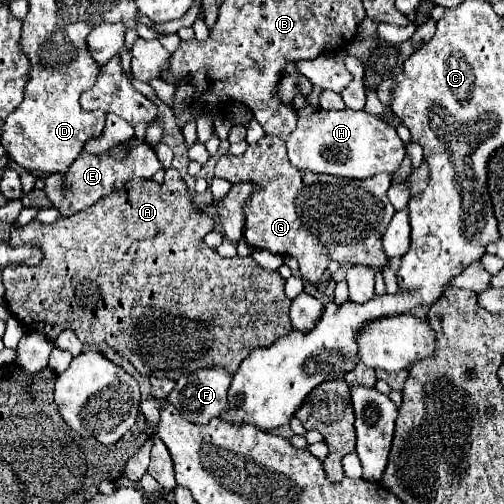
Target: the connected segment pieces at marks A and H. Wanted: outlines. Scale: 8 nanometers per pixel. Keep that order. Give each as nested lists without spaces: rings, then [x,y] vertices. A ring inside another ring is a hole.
[[[165,169],[163,185],[133,177],[121,191],[67,219],[57,219],[53,225],[31,221],[23,227],[13,227],[13,243],[39,245],[45,257],[39,267],[23,265],[2,271],[7,309],[27,329],[41,331],[49,341],[55,341],[61,331],[71,327],[79,341],[87,345],[107,343],[141,375],[177,381],[181,375],[211,365],[219,365],[233,375],[253,349],[271,347],[291,331],[291,301],[283,291],[285,279],[277,271],[259,267],[257,261],[253,265],[251,255],[223,259],[203,241],[213,229],[215,217],[223,223],[225,235],[243,235],[245,219],[239,207],[255,191],[257,187],[251,183],[233,185],[221,203],[213,203],[209,211],[197,213],[181,175],[175,169]]]
[[[321,109],[309,117],[299,117],[297,129],[287,139],[287,153],[291,165],[299,169],[307,169],[313,173],[327,173],[335,177],[349,177],[349,179],[369,179],[379,173],[395,173],[405,157],[405,147],[397,131],[375,115],[353,109],[343,109],[343,111]]]

